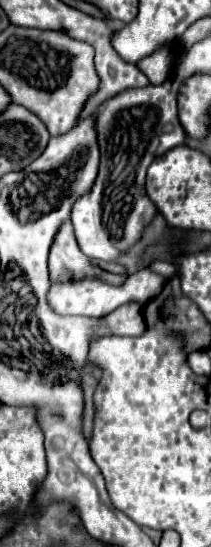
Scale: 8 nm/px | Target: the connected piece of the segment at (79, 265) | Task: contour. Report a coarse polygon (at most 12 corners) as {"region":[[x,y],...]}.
{"region":[[64,223],[50,249],[50,279],[100,279],[122,285],[80,251],[72,223]]}

